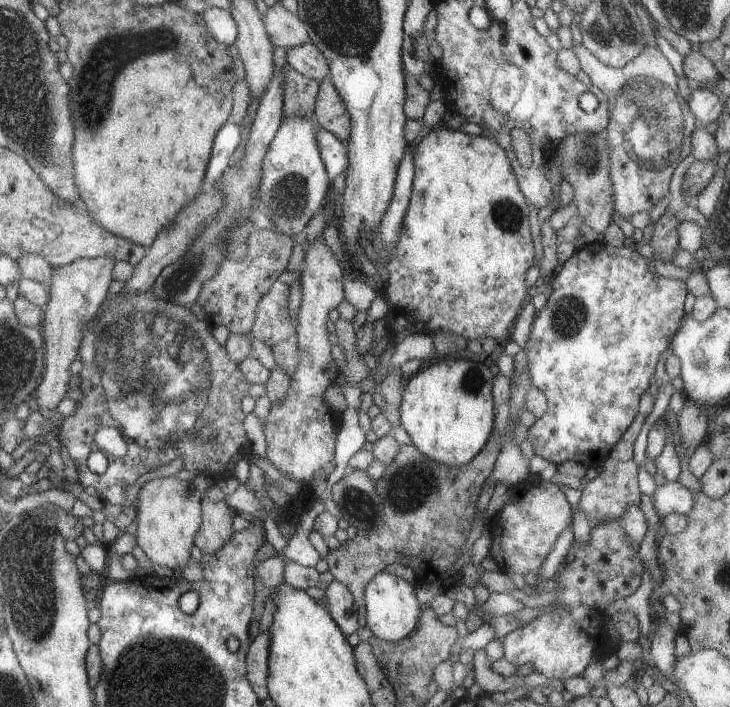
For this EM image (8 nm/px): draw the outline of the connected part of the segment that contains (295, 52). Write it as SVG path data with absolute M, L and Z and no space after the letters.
M307 41L301 46L288 48L286 52L287 64L298 72L316 81L329 79L329 66L325 57L313 46L312 42Z

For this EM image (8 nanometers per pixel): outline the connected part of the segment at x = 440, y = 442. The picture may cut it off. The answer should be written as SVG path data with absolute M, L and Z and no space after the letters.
M439 360L435 364L418 369L403 381L403 396L399 404L399 424L407 432L410 442L429 460L437 464L457 468L467 464L487 442L493 428L493 374L487 366L471 360Z

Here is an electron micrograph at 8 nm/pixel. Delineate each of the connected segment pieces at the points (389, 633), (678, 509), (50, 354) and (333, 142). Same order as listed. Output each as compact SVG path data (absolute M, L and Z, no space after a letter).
M385 571L377 572L368 580L363 588L363 610L365 626L369 632L380 640L396 642L413 632L419 618L419 603L415 596L415 586L403 578L396 577Z
M666 481L651 493L651 502L661 518L669 513L686 515L693 508L693 494L679 481Z
M109 256L89 259L80 257L59 268L52 268L50 296L43 307L42 325L39 328L44 340L44 369L39 386L37 386L37 390L34 390L33 394L33 397L37 399L38 412L43 418L49 419L49 414L53 412L57 403L64 399L63 394L68 390L67 382L69 382L70 378L69 364L77 356L81 336L83 336L83 326L93 318L97 309L100 308L101 302L108 294L109 283L114 280L112 278L113 266L115 266L115 260Z
M319 125L315 126L315 140L317 140L317 150L321 156L323 168L331 183L337 174L344 174L345 168L347 168L346 142L339 140L334 134Z

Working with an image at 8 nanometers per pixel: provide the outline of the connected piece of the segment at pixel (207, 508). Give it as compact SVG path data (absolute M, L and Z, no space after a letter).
M217 484L211 485L201 496L200 513L201 524L195 532L194 545L202 554L215 554L234 532L231 525L234 512L227 506L225 495Z

